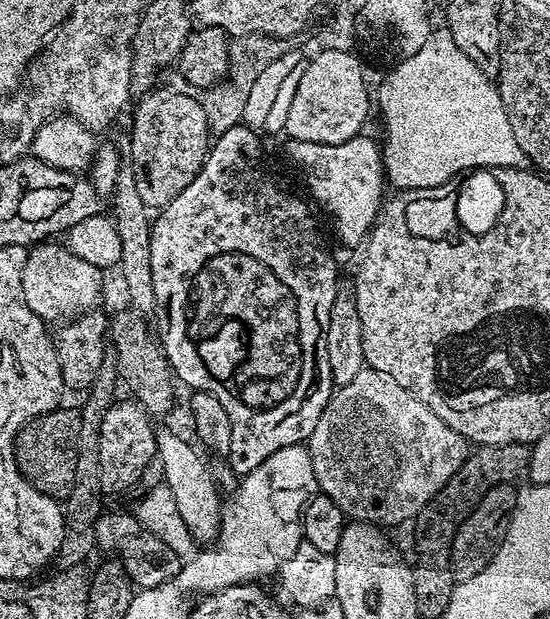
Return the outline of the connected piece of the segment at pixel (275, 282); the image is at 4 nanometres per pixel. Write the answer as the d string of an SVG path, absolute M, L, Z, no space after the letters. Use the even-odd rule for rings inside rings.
M239 125L228 129L227 132L219 134L217 138L210 144L210 150L206 153L206 160L204 165L200 169L200 173L196 173L196 177L192 181L192 185L188 185L184 189L184 193L180 193L176 197L172 197L172 201L168 206L161 208L157 212L157 217L153 220L150 228L151 239L151 261L152 261L152 286L155 290L155 305L174 305L176 303L176 297L178 297L178 303L182 305L184 303L184 297L182 293L186 295L188 291L188 285L190 285L190 277L196 273L196 269L200 267L202 263L202 391L212 393L220 401L220 405L224 405L224 410L228 413L228 422L232 425L232 445L230 446L230 453L228 456L228 464L231 470L234 471L238 477L252 473L252 469L256 469L256 465L260 465L264 461L268 461L268 457L272 457L272 453L276 453L276 449L284 449L285 447L296 447L305 444L311 433L316 429L316 421L320 421L320 417L324 413L324 409L328 405L332 392L335 390L334 378L330 376L330 366L328 365L328 349L326 348L326 327L330 323L330 310L334 304L334 299L340 293L340 287L338 287L338 263L334 260L332 252L326 248L326 243L322 240L322 235L318 232L318 223L314 220L312 212L306 208L307 200L305 198L297 199L294 195L289 195L286 191L281 191L272 180L266 176L264 168L258 164L258 139L253 130L245 125Z

